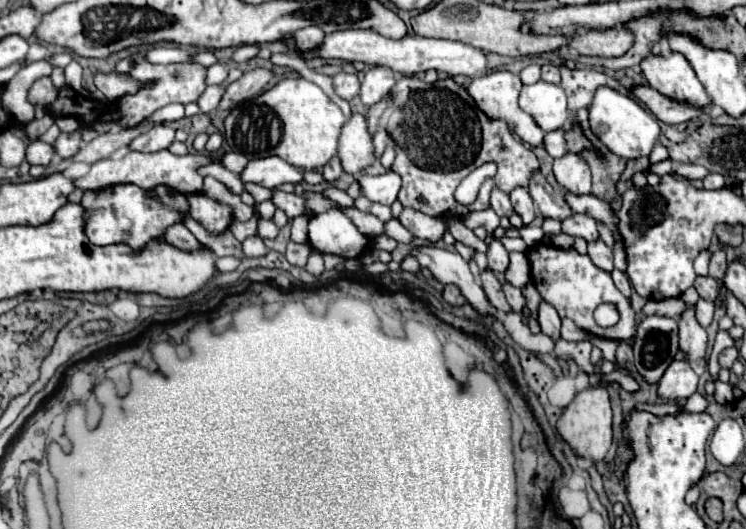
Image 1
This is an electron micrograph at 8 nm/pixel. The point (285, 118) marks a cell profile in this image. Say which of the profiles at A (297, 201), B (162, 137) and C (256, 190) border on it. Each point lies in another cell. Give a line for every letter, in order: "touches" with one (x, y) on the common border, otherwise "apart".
A: apart
B: apart
C: apart

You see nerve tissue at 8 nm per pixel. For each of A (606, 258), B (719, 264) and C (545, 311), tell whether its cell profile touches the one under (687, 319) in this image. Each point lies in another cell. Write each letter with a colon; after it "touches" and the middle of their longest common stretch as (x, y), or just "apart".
A: apart
B: apart
C: apart

